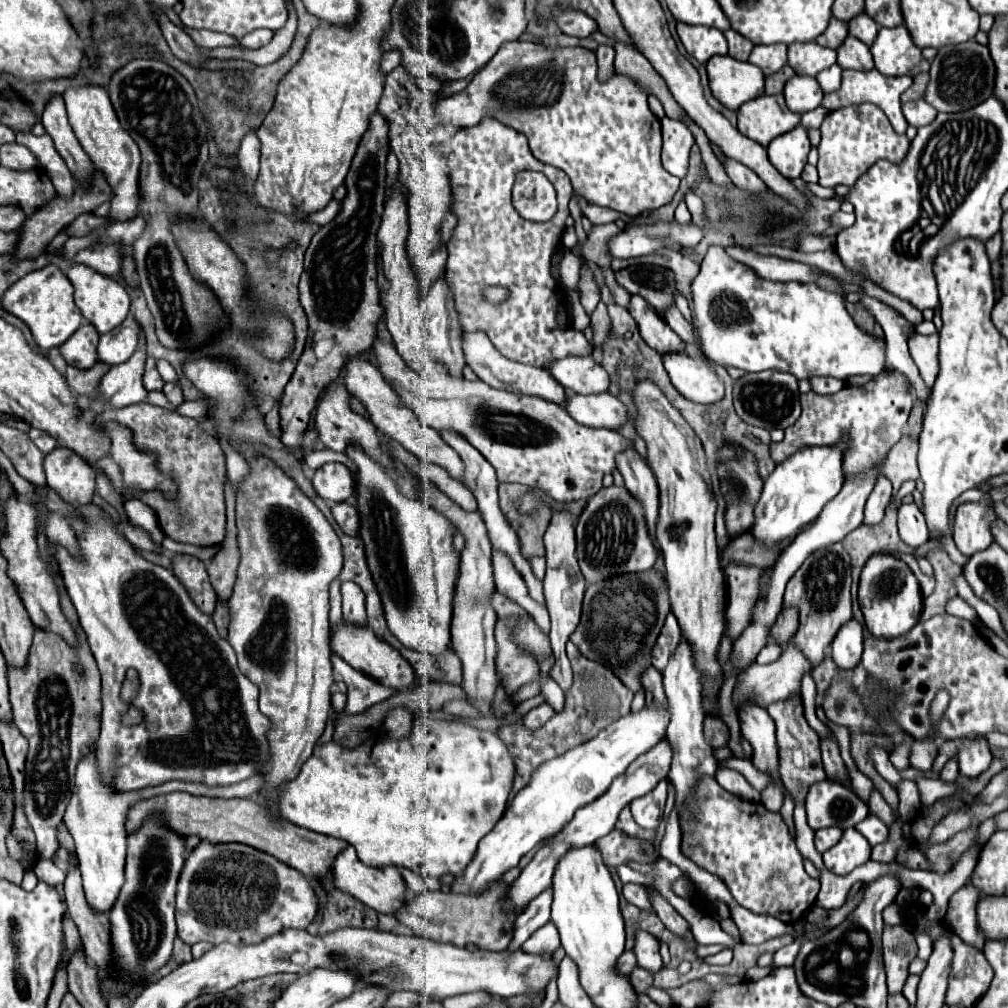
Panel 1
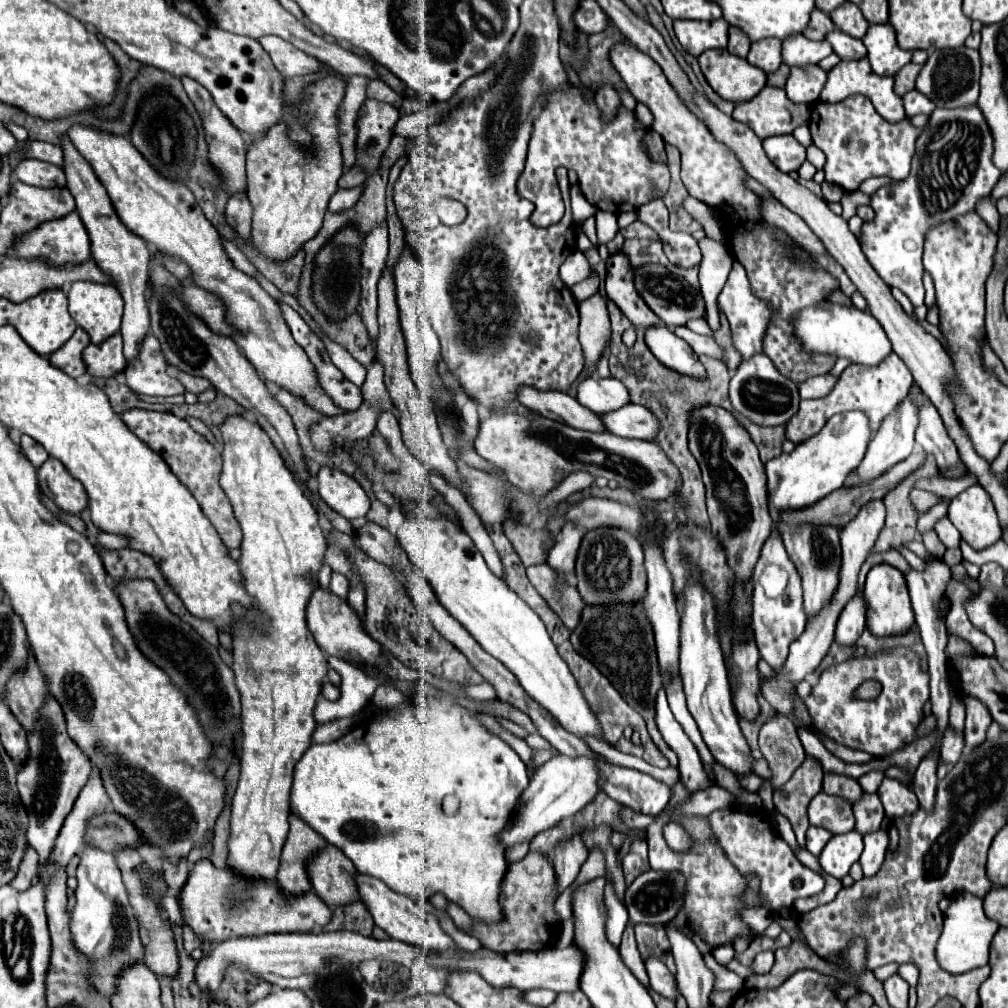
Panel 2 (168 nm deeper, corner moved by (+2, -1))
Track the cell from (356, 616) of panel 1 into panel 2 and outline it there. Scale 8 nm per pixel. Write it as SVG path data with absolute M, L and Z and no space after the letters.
M332 572L332 578L330 578L330 590L332 590L336 596L340 596L340 598L346 598L346 594L348 594L348 588L350 588L350 584L348 584L348 578L346 578L344 574Z

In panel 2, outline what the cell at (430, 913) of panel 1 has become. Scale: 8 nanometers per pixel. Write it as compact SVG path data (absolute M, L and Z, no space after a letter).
M528 852L520 862L510 864L500 890L500 904L504 920L500 924L482 924L474 920L472 936L476 936L484 948L494 952L538 952L552 948L560 936L560 918L554 910L558 898L558 884L552 860L540 852Z

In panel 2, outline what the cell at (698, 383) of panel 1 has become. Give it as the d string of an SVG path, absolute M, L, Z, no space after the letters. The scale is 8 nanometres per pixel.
M668 326L648 328L646 344L664 366L668 366L680 374L688 374L688 376L696 376L696 378L706 376L704 366L698 362L698 356L692 352L692 348L688 348L688 344L684 344L682 338L678 338L674 334L672 328L668 328Z

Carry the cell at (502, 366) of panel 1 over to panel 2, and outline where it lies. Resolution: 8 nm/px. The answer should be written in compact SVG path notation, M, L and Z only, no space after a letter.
M522 386L518 400L540 416L556 420L560 424L568 424L586 432L606 432L600 416L596 416L592 410L584 408L576 398L564 392L540 392L536 388Z

